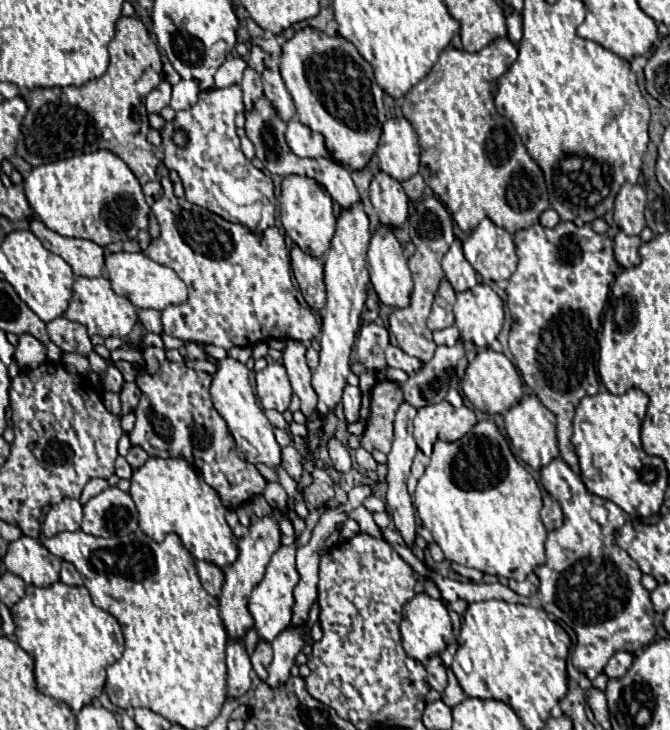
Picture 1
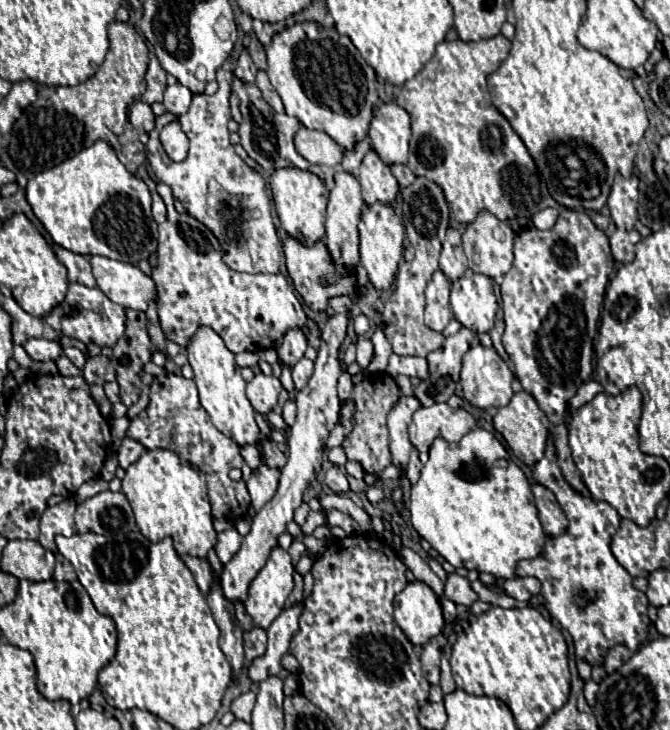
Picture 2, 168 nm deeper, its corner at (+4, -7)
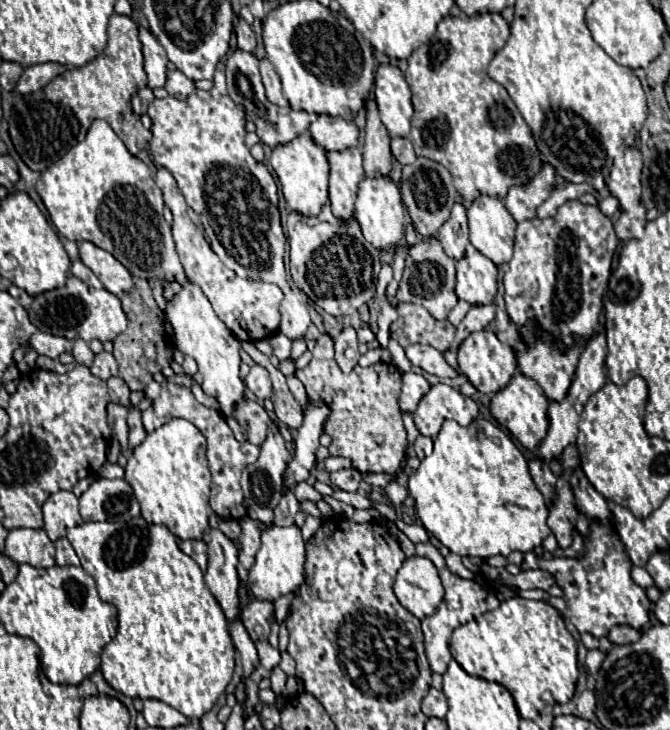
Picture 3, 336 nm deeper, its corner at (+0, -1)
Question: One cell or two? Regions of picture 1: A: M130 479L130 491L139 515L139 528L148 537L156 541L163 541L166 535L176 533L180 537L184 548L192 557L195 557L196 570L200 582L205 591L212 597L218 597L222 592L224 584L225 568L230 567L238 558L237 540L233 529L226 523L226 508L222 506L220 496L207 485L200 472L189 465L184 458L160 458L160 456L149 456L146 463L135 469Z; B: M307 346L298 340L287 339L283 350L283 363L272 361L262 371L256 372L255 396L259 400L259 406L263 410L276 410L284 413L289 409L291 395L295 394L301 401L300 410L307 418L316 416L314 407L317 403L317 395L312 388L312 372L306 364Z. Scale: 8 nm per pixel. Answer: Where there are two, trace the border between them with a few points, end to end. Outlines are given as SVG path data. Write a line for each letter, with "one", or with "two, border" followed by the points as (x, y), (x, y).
A: two, border (195, 560), (208, 560), (224, 570)
B: two, border (283, 363), (288, 378), (293, 393)

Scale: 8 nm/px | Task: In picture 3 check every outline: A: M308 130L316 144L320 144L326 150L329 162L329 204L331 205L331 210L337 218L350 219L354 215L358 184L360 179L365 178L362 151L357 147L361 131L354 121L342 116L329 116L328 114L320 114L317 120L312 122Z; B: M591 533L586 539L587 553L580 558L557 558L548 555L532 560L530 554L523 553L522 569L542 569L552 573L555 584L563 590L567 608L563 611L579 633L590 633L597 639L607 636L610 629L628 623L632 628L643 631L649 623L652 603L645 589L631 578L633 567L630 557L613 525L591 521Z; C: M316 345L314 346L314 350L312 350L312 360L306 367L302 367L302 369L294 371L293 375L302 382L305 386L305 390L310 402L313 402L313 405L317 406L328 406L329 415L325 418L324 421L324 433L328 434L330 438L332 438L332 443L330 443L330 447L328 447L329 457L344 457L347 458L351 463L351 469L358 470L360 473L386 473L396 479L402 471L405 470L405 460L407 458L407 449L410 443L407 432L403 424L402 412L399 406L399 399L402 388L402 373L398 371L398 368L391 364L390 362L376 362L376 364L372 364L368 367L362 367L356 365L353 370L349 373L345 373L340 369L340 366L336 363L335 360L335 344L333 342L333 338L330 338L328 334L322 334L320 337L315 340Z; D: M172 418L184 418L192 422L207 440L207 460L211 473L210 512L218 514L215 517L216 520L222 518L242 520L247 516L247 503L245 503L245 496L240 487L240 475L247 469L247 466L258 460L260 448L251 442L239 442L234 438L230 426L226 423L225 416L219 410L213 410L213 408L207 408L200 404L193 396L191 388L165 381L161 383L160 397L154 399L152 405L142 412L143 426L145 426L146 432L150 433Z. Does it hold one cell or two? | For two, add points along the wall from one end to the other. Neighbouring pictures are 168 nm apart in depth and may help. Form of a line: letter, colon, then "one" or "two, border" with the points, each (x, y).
A: two, border (356, 147), (348, 146), (340, 150), (326, 151)
B: one
C: one
D: one

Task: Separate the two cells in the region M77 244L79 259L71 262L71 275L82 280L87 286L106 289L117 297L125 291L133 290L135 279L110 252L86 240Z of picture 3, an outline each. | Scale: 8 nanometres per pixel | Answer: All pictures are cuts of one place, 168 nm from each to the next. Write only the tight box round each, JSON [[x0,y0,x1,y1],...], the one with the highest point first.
[[77,240,135,296],[69,259,105,289]]

